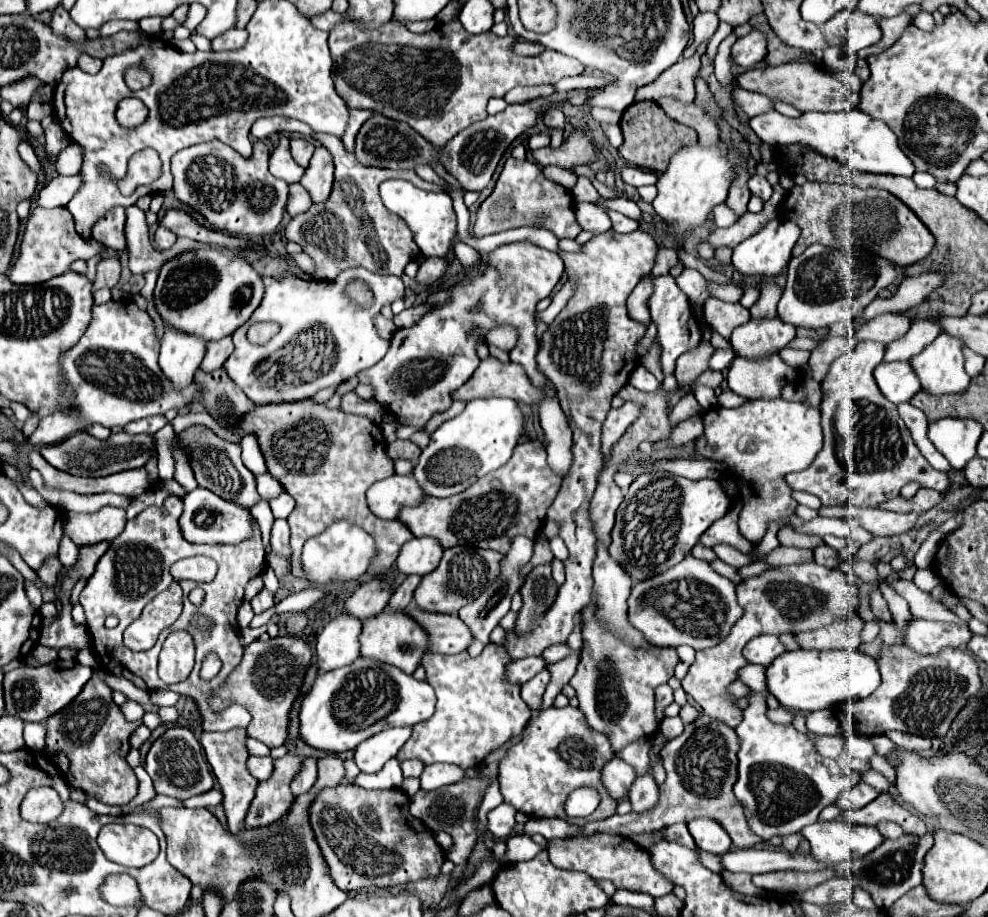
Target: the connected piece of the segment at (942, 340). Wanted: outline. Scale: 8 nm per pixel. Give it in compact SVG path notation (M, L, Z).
M942 332L938 340L914 356L910 362L922 388L930 390L930 394L964 392L970 384L970 376L964 370L964 348L966 342L960 336Z

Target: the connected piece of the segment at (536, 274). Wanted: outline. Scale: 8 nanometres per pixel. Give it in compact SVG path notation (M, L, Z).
M512 242L504 244L488 254L488 258L480 260L480 274L476 274L468 282L458 282L448 290L438 290L432 292L426 300L426 304L432 308L426 312L420 322L416 322L410 328L396 330L392 336L392 346L386 352L386 356L374 364L372 368L364 370L358 374L362 384L372 384L376 390L374 400L378 400L386 412L394 414L400 418L404 424L412 426L424 426L436 412L446 410L450 404L446 400L450 398L450 392L460 388L478 368L478 354L476 354L476 344L480 344L490 328L496 328L500 324L510 324L518 330L518 342L510 350L510 360L520 364L530 378L532 386L536 388L546 388L548 378L540 374L536 366L536 352L538 352L538 338L536 338L536 304L542 298L548 298L558 280L564 274L564 262L556 252L542 250L530 242Z

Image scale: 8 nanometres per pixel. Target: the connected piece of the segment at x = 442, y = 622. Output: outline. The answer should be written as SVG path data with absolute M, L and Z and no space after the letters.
M410 608L408 614L412 614L412 618L420 618L420 622L424 622L424 628L428 628L428 634L432 634L430 652L460 654L468 650L470 642L474 640L468 626L456 614L434 614L422 612L418 608Z

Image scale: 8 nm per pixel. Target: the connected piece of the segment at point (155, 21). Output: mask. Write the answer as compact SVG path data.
M144 18L140 20L140 28L148 34L158 34L162 32L162 18Z

